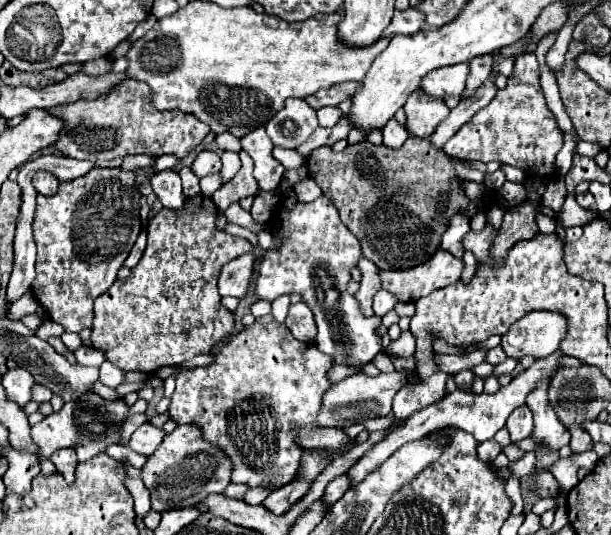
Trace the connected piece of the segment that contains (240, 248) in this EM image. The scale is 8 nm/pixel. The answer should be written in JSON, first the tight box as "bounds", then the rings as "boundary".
{"bounds":[92,196,252,374],"boundary":[[[194,196],[184,202],[180,210],[162,208],[148,222],[148,246],[132,274],[124,280],[116,280],[110,290],[94,300],[94,324],[92,324],[92,348],[104,350],[106,360],[126,372],[154,374],[164,366],[178,366],[184,360],[208,354],[220,340],[228,338],[234,330],[234,314],[228,312],[218,294],[218,276],[226,262],[242,256],[252,248],[244,238],[230,236],[216,228],[218,208],[210,196]]]}

